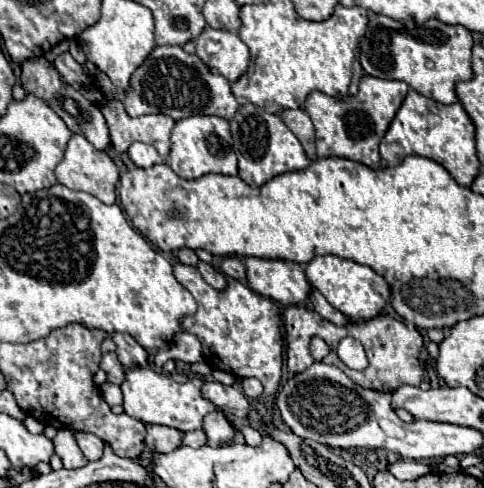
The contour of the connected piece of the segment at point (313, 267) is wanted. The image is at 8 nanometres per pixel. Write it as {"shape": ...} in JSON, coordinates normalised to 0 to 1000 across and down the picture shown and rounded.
{"shape":[[[667,523],[667,527],[651,527],[647,535],[638,535],[630,559],[643,584],[655,596],[663,596],[692,633],[700,633],[729,658],[762,658],[771,650],[783,650],[808,621],[804,580],[767,547],[742,543],[733,535],[700,531],[692,523]]]}

